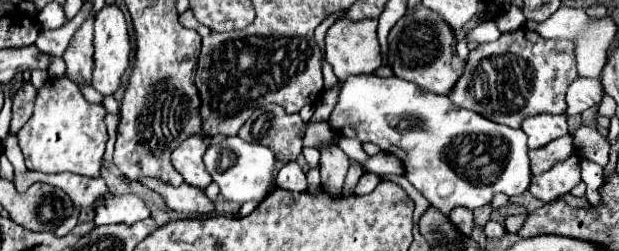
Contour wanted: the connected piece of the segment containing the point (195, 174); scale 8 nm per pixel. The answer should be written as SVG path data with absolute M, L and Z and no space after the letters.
M193 135L185 139L171 155L173 167L183 175L185 183L193 187L207 187L211 183L211 175L205 171L203 165L203 153L207 145L199 135Z

